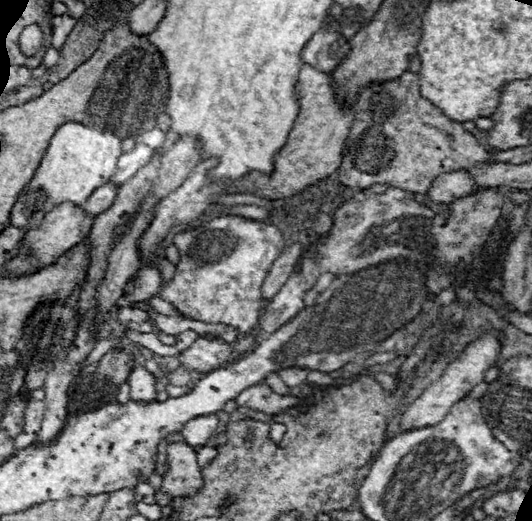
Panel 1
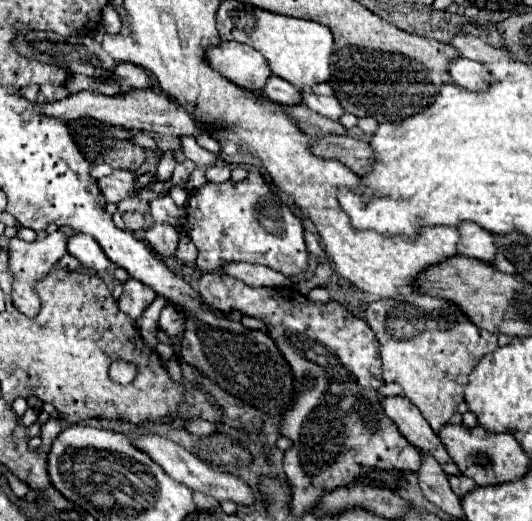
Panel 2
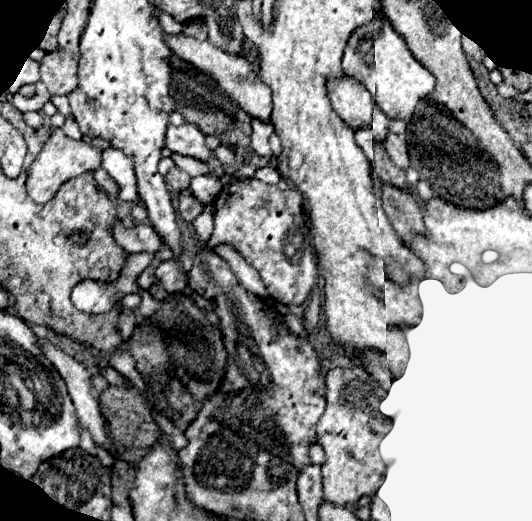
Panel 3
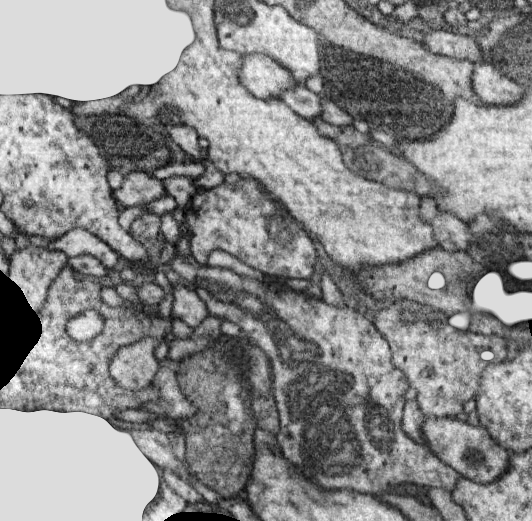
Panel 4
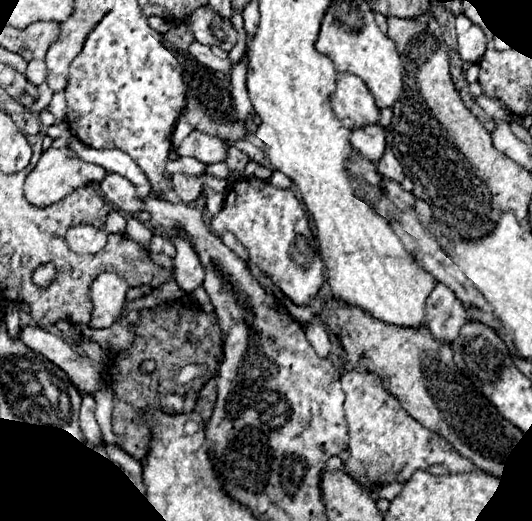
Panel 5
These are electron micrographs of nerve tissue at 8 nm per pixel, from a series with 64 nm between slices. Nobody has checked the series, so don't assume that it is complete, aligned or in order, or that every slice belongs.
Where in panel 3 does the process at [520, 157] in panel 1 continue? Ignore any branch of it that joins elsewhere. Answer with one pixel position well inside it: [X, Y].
[309, 490]

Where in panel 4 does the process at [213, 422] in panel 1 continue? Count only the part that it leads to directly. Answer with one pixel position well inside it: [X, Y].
[75, 243]

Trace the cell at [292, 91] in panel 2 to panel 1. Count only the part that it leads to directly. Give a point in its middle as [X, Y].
[100, 200]

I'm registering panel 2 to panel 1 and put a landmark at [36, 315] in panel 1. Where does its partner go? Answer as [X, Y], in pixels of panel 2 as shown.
[139, 61]

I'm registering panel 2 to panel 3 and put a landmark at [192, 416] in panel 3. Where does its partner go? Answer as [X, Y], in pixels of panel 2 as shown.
[274, 421]

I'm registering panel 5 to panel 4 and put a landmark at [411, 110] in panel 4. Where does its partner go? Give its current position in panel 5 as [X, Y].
[457, 191]

